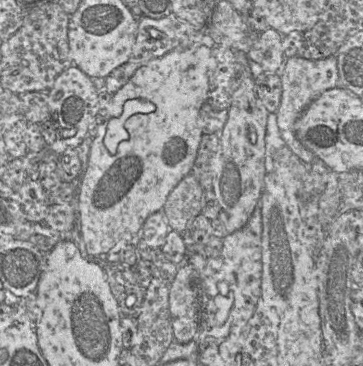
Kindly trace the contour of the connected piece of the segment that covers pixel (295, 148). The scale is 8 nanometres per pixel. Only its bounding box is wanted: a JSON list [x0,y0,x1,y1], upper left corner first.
[276,55,340,165]

